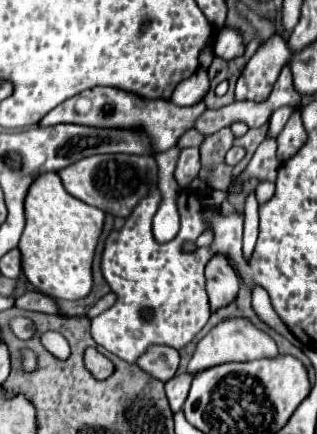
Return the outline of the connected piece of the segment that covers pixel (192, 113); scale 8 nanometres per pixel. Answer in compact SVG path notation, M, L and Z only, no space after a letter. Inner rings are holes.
M93 87L85 91L85 97L91 101L91 109L81 115L75 111L77 97L67 99L65 103L57 105L53 111L49 111L43 119L43 127L53 127L59 123L75 123L75 125L87 125L87 127L103 127L103 129L137 129L145 131L149 135L149 143L153 151L167 151L177 145L177 139L195 125L195 119L205 111L205 103L197 103L193 107L177 107L171 101L145 101L137 95L125 93L121 89L113 87Z

